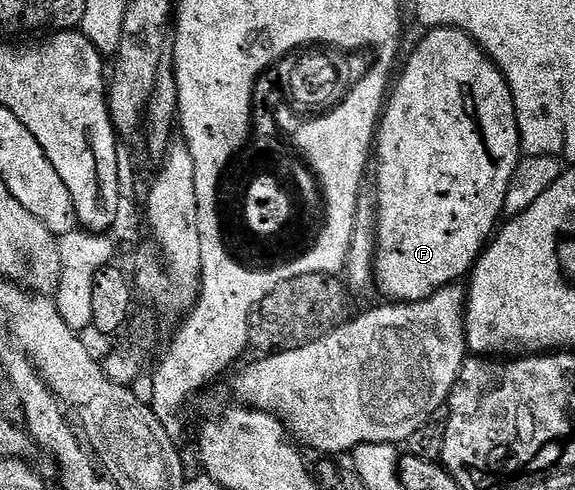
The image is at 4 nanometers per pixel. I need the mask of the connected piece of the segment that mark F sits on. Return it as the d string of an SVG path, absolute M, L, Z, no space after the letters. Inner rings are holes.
M432 28L425 34L428 35L417 44L416 51L409 56L408 63L404 66L404 75L397 82L395 79L394 85L391 87L380 117L380 125L374 143L374 174L376 170L374 187L377 198L374 282L376 286L380 285L381 292L388 297L385 299L391 300L393 303L426 300L430 295L439 292L443 286L459 283L461 281L459 278L463 274L465 277L471 271L472 267L476 265L476 259L480 257L484 247L488 245L501 221L504 214L506 192L510 188L514 168L522 157L520 129L516 119L514 100L502 71L485 54L484 49L464 30Z

